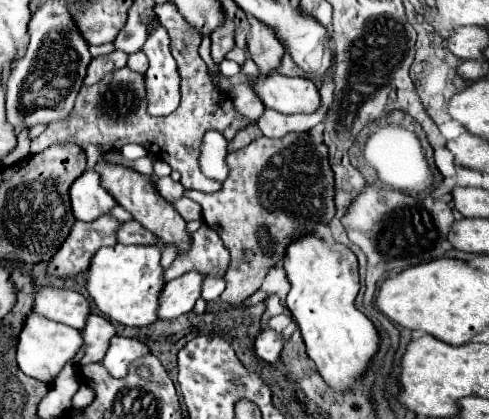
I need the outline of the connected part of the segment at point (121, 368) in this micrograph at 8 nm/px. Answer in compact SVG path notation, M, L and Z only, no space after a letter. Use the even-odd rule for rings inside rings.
M114 335L110 339L110 349L106 351L106 357L100 361L100 365L104 365L112 377L124 377L132 367L132 363L146 353L148 347L138 339Z

